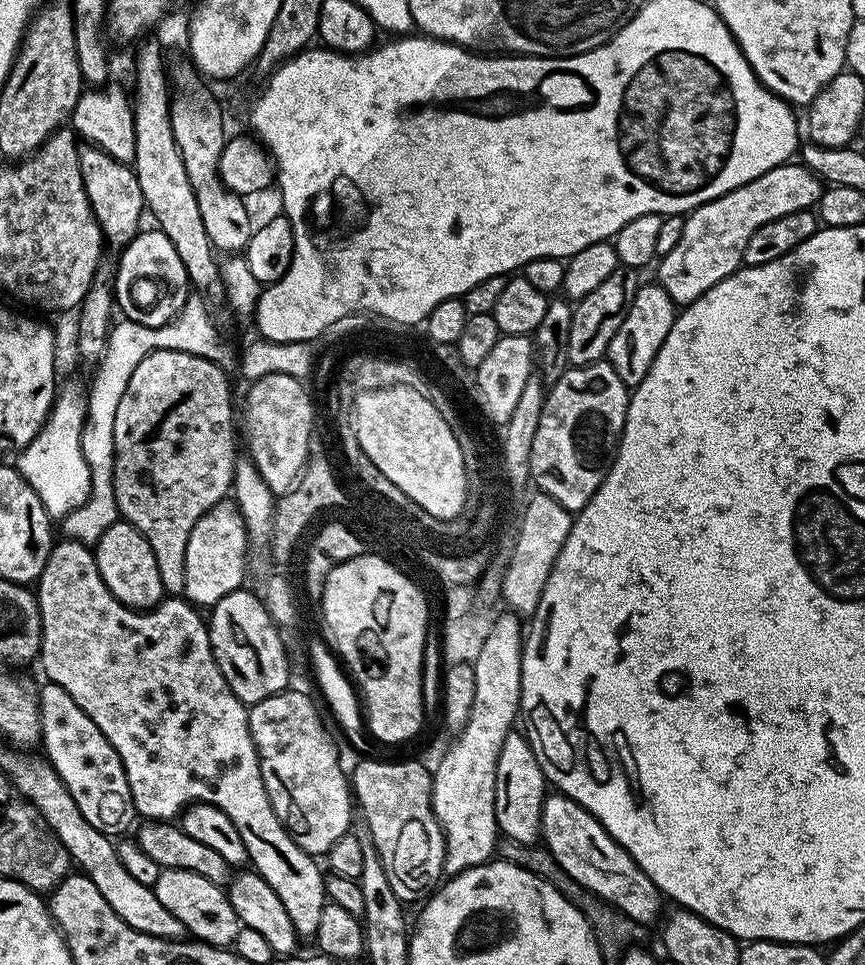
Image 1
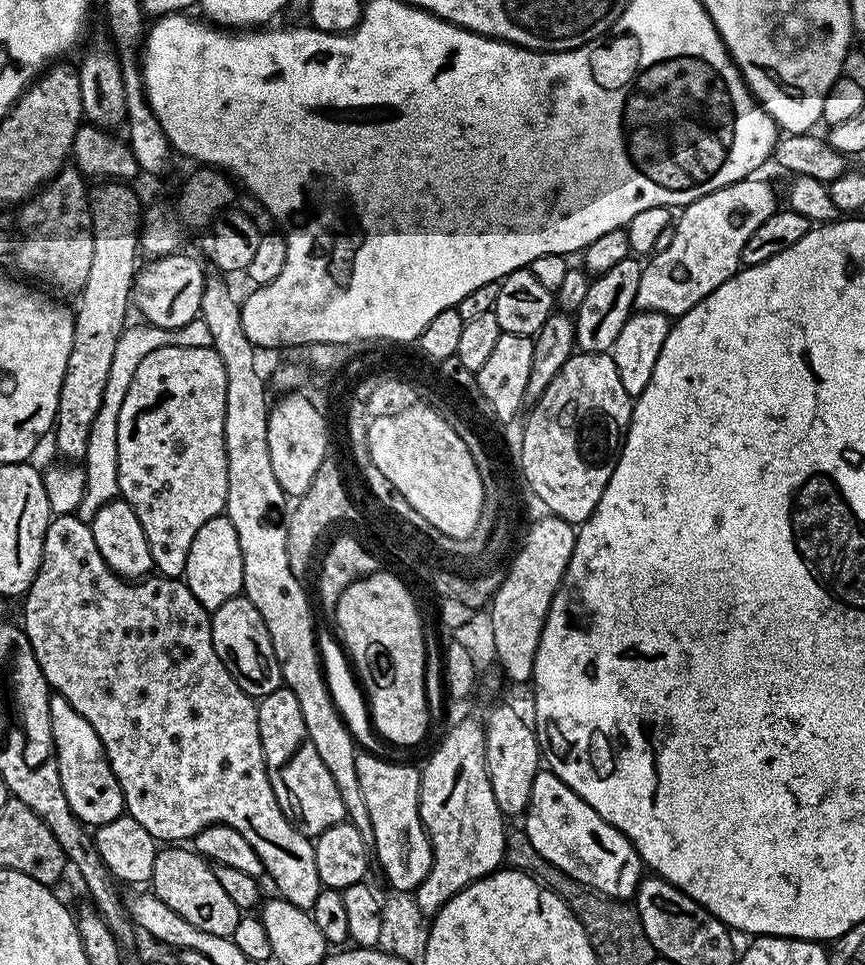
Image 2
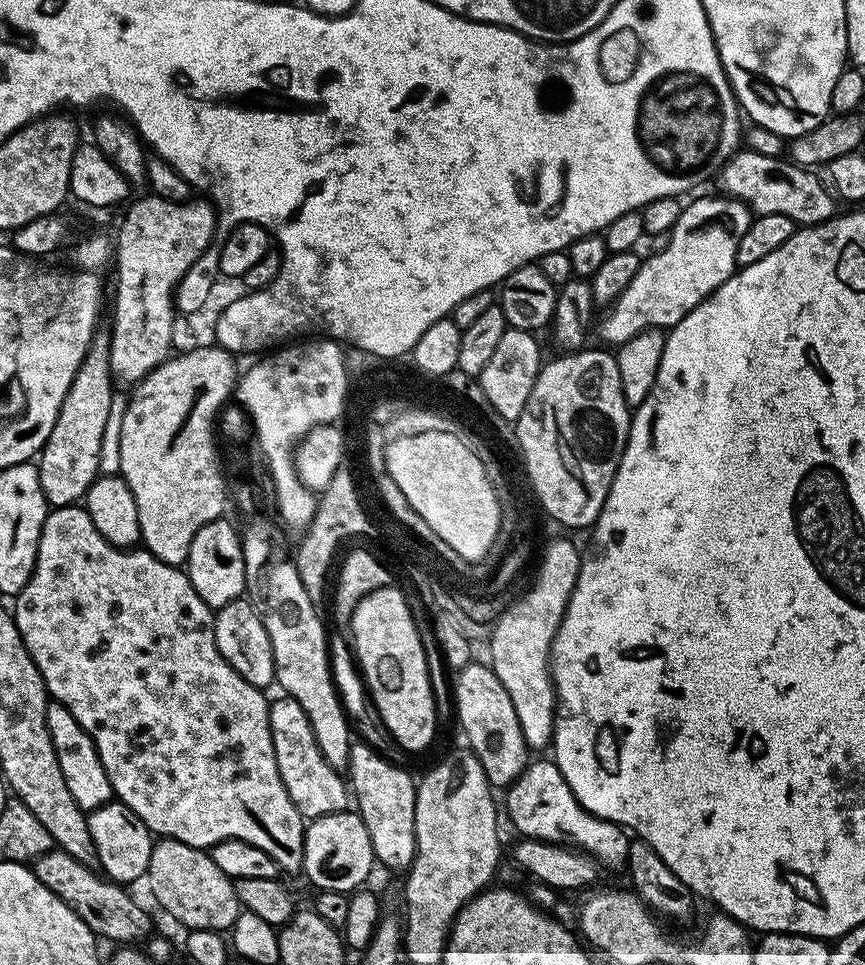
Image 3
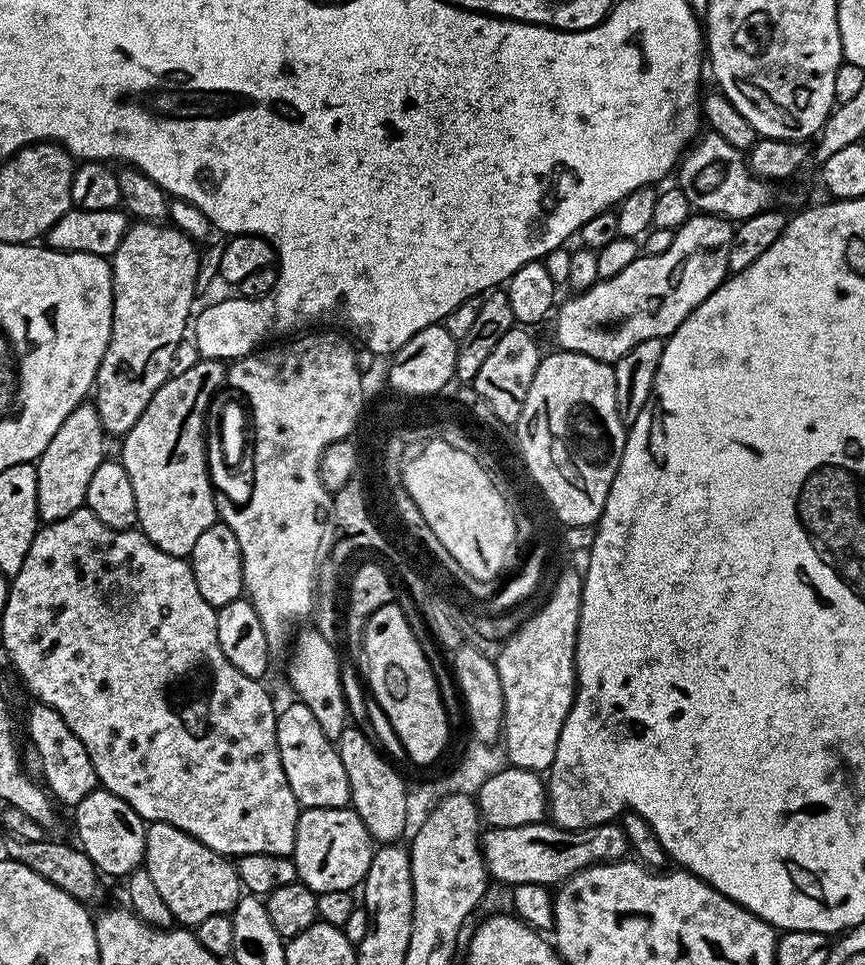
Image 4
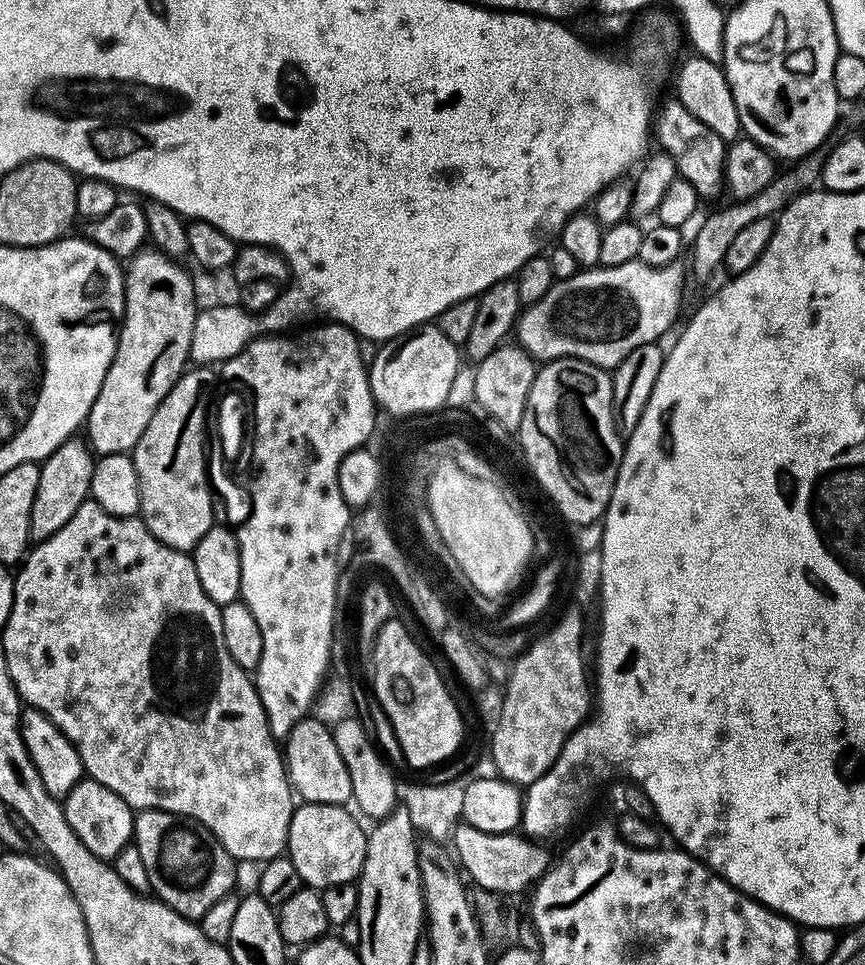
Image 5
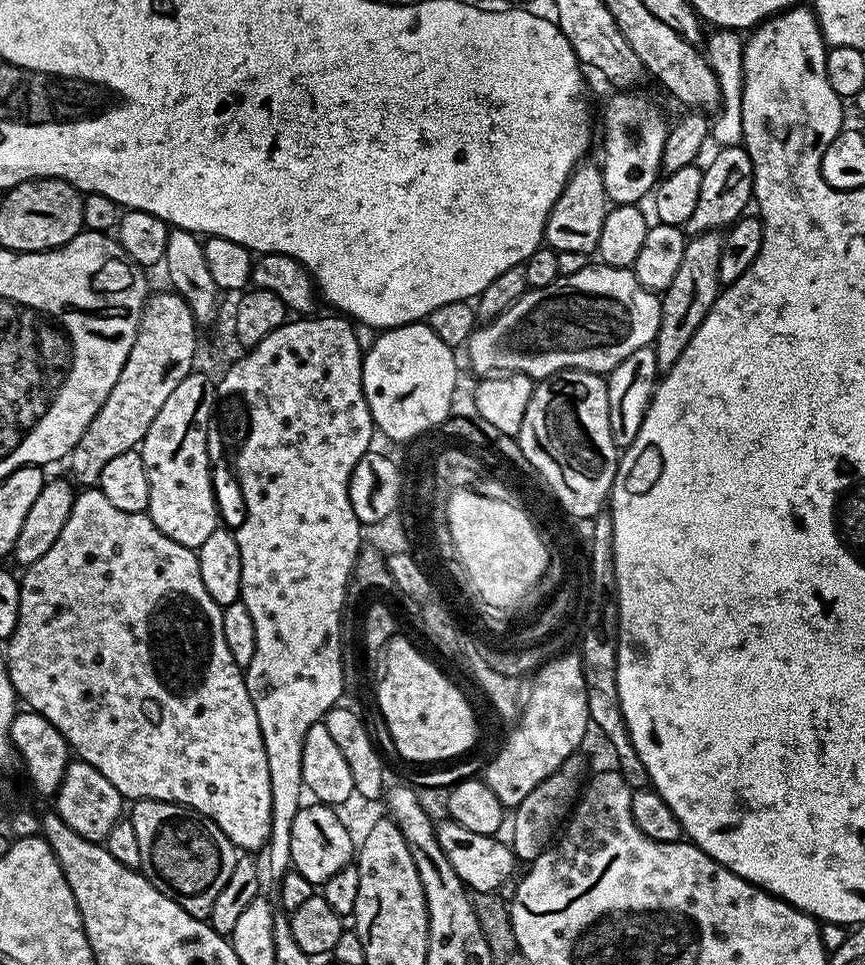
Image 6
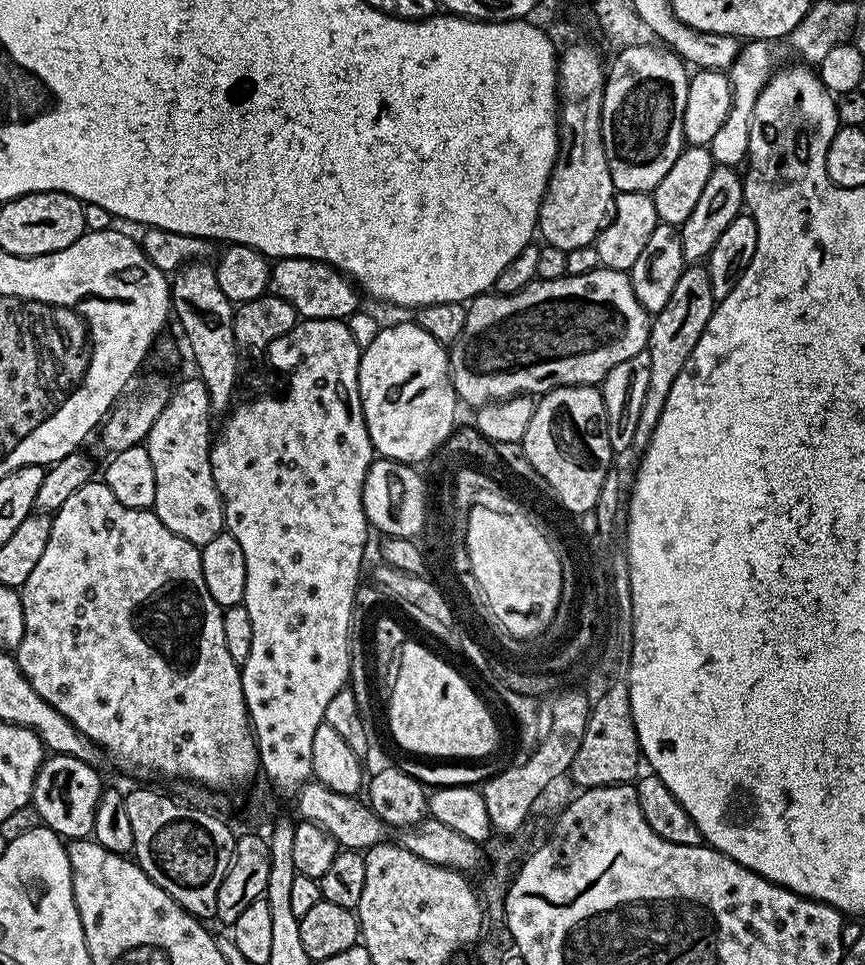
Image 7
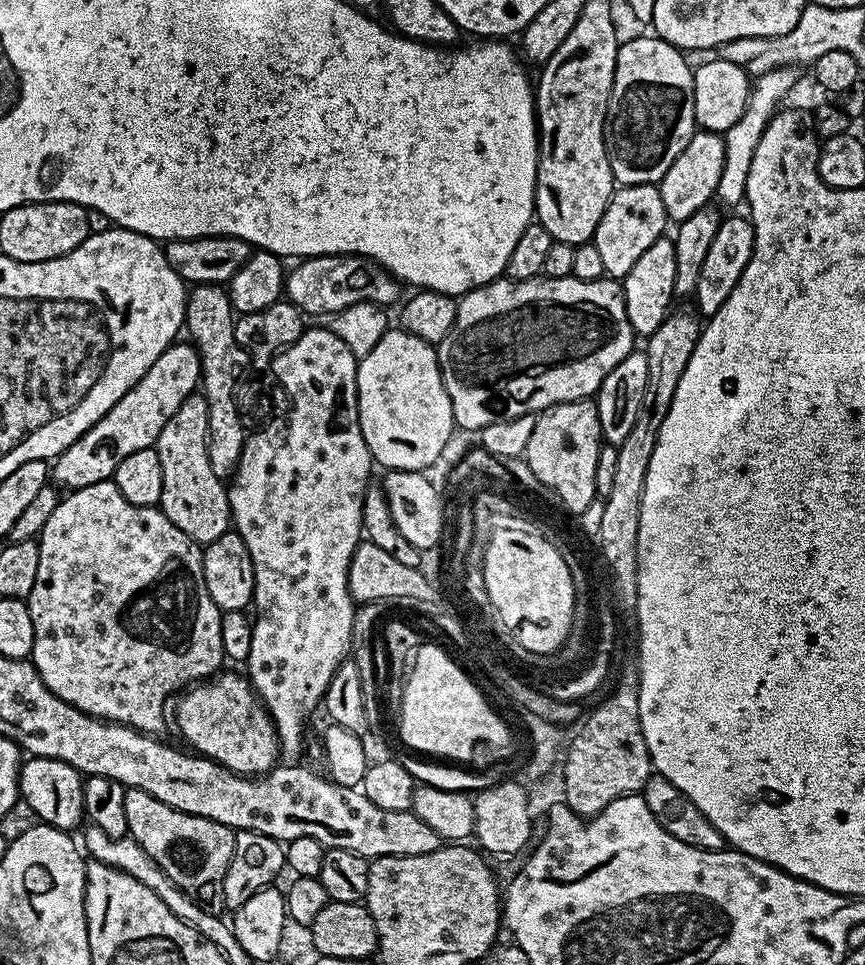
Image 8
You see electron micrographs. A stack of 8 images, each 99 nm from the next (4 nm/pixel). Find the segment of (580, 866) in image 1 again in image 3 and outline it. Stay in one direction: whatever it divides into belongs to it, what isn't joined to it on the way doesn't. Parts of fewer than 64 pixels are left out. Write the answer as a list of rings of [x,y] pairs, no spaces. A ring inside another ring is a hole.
[[[533,759],[503,793],[502,808],[508,811],[511,827],[521,837],[530,840],[544,840],[548,844],[567,842],[571,847],[593,856],[605,869],[623,869],[628,863],[629,833],[620,825],[600,820],[585,810],[570,790],[566,778],[562,778],[562,770],[558,770],[555,759],[547,759]]]

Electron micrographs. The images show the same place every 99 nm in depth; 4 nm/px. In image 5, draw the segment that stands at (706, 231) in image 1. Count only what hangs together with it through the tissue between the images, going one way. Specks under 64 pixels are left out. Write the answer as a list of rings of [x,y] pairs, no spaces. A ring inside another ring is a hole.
[[[635,259],[622,262],[622,266],[586,268],[568,280],[557,280],[537,304],[527,305],[521,311],[514,327],[515,343],[540,362],[575,358],[614,370],[630,350],[657,343],[661,339],[659,336],[675,322],[680,312],[680,299],[684,296],[684,276],[686,280],[686,268],[681,264],[675,262],[656,267]]]

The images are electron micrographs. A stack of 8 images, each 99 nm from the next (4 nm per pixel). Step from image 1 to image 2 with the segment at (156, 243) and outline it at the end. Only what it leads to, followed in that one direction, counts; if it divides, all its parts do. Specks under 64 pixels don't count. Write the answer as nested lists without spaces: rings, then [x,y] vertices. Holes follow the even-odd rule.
[[[179,252],[155,257],[146,263],[148,264],[145,267],[143,265],[137,271],[135,282],[132,285],[131,303],[133,309],[140,311],[143,315],[141,317],[149,325],[170,331],[182,328],[194,319],[197,319],[201,308],[202,290],[205,289],[205,282],[208,277],[206,271],[204,272],[201,262],[186,254],[186,252]]]

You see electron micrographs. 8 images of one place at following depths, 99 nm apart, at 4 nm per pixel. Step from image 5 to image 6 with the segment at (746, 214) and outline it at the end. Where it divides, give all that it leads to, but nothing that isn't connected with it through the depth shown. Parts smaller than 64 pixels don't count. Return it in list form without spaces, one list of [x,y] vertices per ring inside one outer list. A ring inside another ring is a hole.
[[[719,231],[695,233],[687,241],[682,262],[679,263],[673,280],[662,292],[660,325],[654,341],[656,367],[661,373],[669,372],[674,366],[674,362],[678,362],[678,358],[682,358],[682,350],[686,350],[686,346],[690,346],[690,338],[694,338],[698,326],[702,326],[706,314],[710,314],[716,297],[722,291],[722,285],[718,278],[721,243],[722,236]]]

